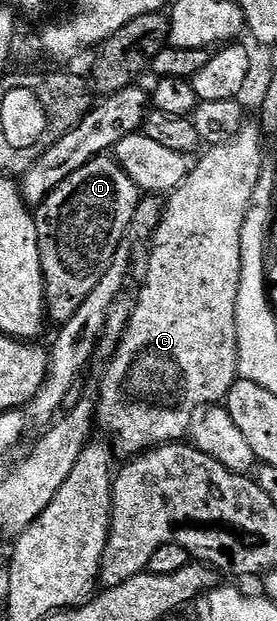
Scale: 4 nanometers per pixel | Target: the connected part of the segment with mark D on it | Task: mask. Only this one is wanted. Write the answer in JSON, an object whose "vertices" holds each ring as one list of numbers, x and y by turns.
{"vertices":[[105,153,82,165,78,173,66,177,66,181,35,208,44,274,44,306,53,324,70,321,70,317,78,313,78,305,94,293,94,285,102,281,102,273,110,269,114,253,124,239,141,198,140,188,126,177,115,158]]}

